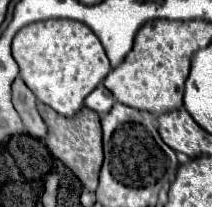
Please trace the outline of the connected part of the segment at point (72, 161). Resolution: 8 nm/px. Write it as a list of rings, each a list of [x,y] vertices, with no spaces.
[[[39,103],[39,113],[43,121],[47,123],[47,149],[61,159],[83,183],[87,191],[95,191],[99,185],[99,169],[103,165],[103,147],[101,147],[101,121],[95,111],[89,107],[81,107],[73,117],[63,117],[55,113],[45,103]]]

